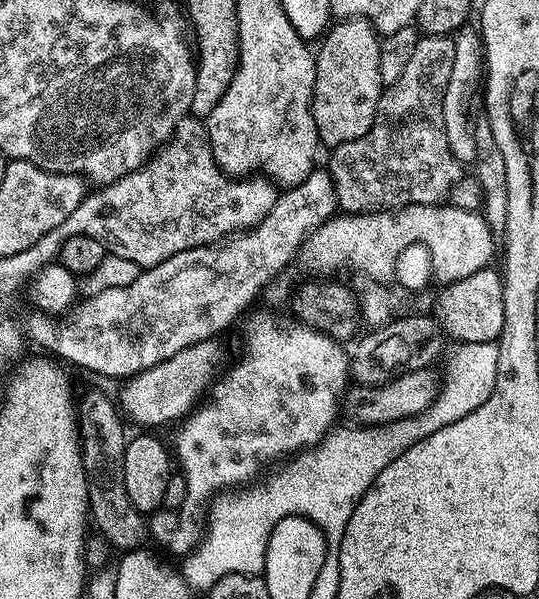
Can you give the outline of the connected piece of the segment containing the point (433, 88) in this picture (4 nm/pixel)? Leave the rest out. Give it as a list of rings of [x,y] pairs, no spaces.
[[[420,36],[405,71],[396,82],[386,86],[377,103],[373,127],[361,139],[341,143],[330,150],[329,172],[335,188],[335,204],[344,214],[394,211],[406,205],[438,205],[446,202],[451,188],[459,181],[461,164],[449,151],[445,139],[443,100],[453,72],[454,40],[450,36]]]

